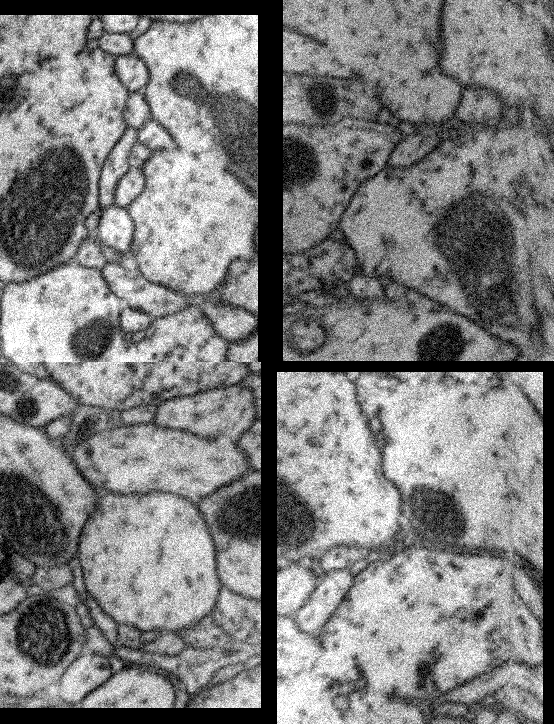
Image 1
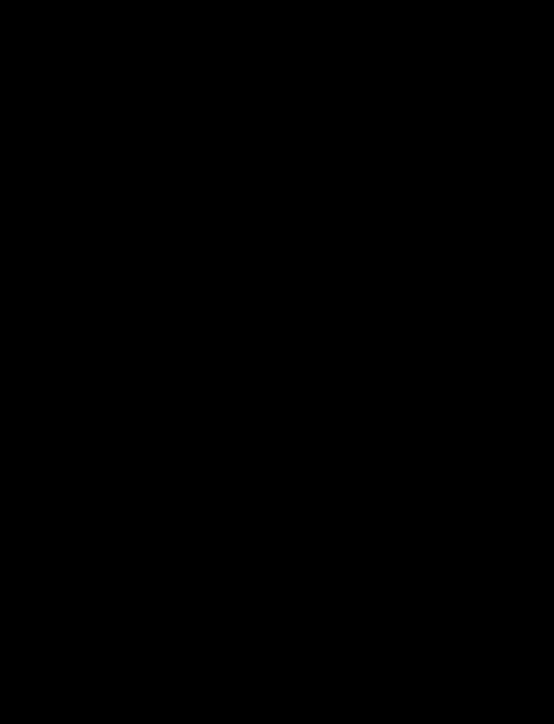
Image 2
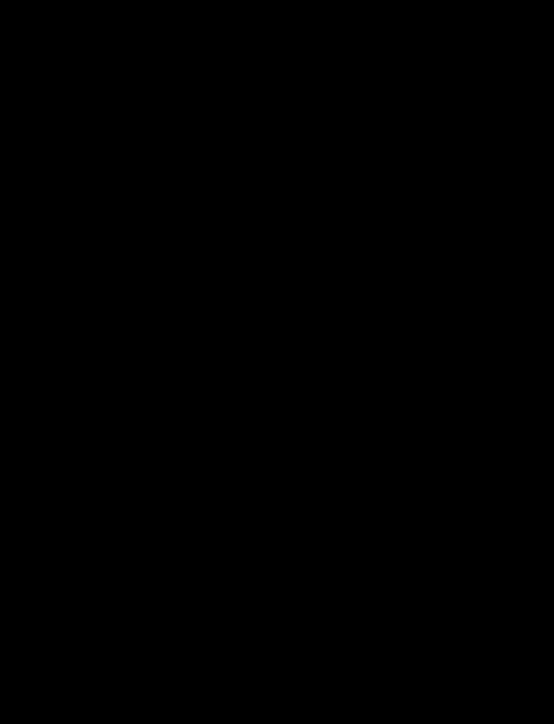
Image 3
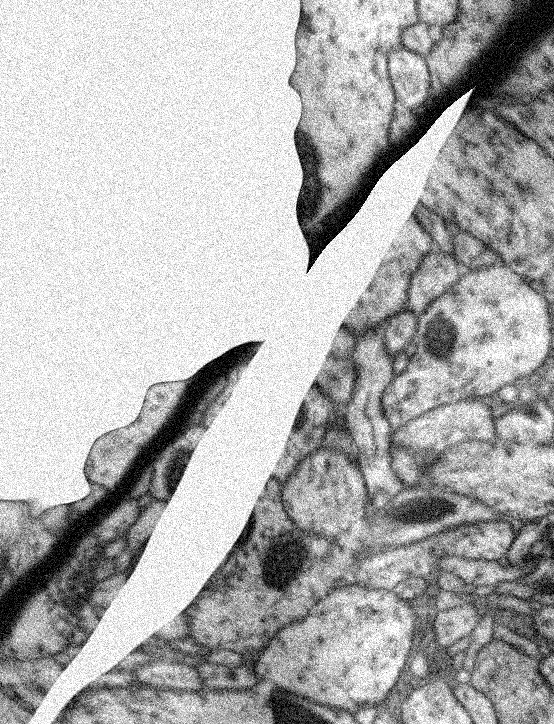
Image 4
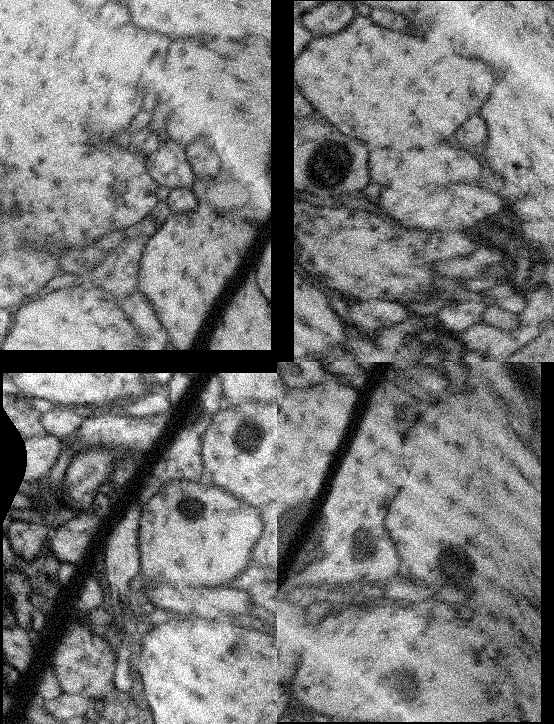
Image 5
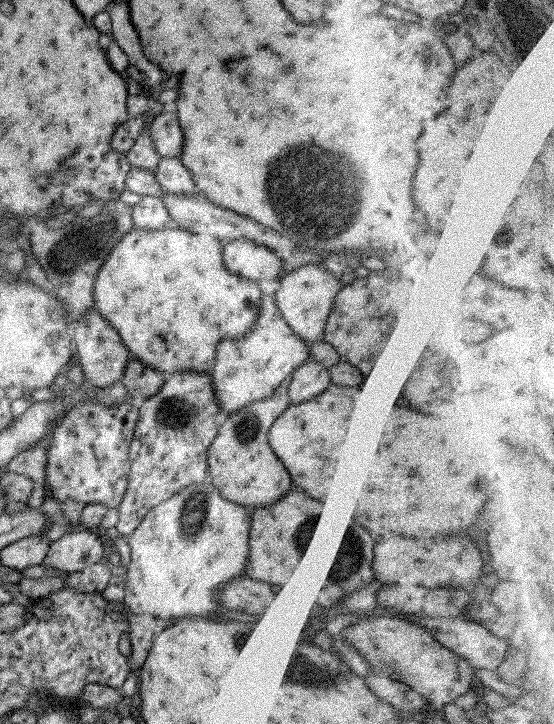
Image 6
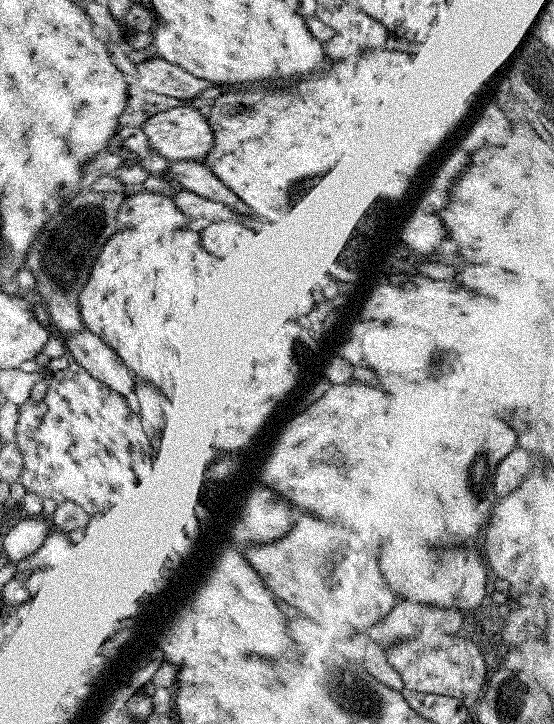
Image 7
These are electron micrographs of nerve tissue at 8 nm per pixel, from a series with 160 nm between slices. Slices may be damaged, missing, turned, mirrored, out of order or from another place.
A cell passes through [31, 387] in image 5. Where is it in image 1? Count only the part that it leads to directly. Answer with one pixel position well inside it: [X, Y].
[61, 331]

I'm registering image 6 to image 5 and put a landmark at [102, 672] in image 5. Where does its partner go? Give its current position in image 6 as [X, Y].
[97, 660]

